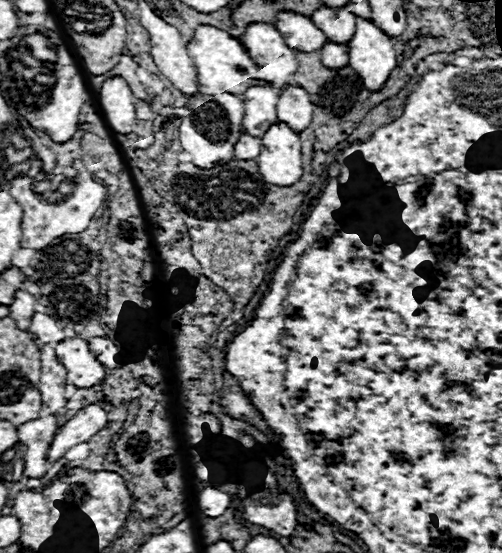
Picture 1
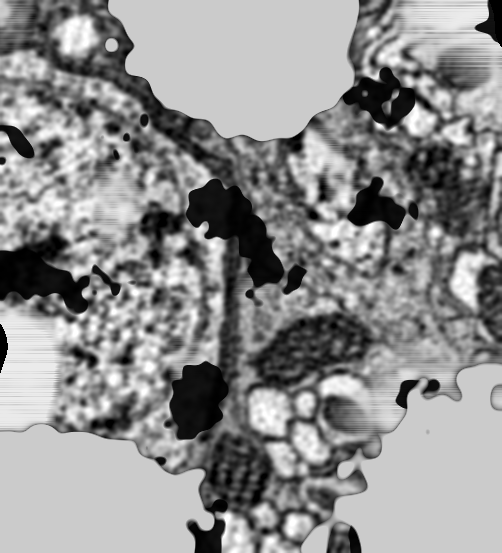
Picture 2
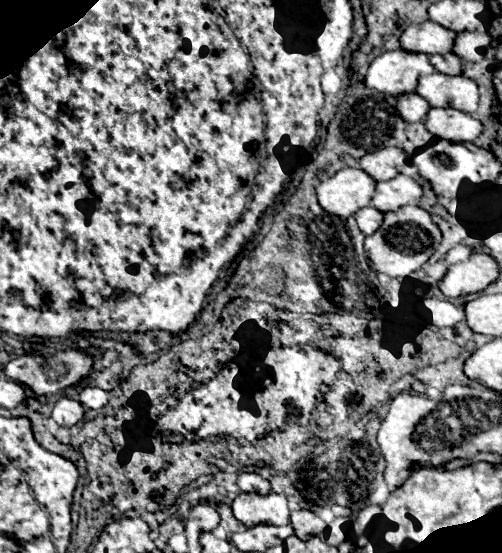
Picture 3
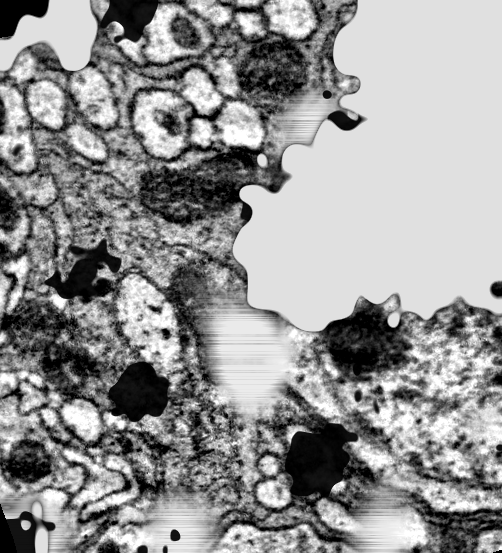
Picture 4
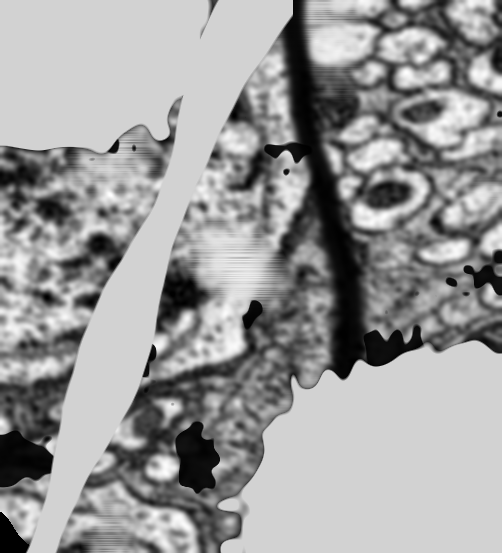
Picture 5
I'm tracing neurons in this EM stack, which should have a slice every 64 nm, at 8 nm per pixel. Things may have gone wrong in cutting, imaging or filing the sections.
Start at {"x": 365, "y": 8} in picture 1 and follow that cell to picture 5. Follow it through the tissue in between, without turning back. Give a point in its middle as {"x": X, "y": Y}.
{"x": 391, "y": 19}

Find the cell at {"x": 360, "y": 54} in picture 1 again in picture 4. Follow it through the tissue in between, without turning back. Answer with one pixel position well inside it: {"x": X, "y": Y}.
{"x": 289, "y": 11}

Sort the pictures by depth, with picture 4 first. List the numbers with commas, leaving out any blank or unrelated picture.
4, 5, 2, 3, 1

